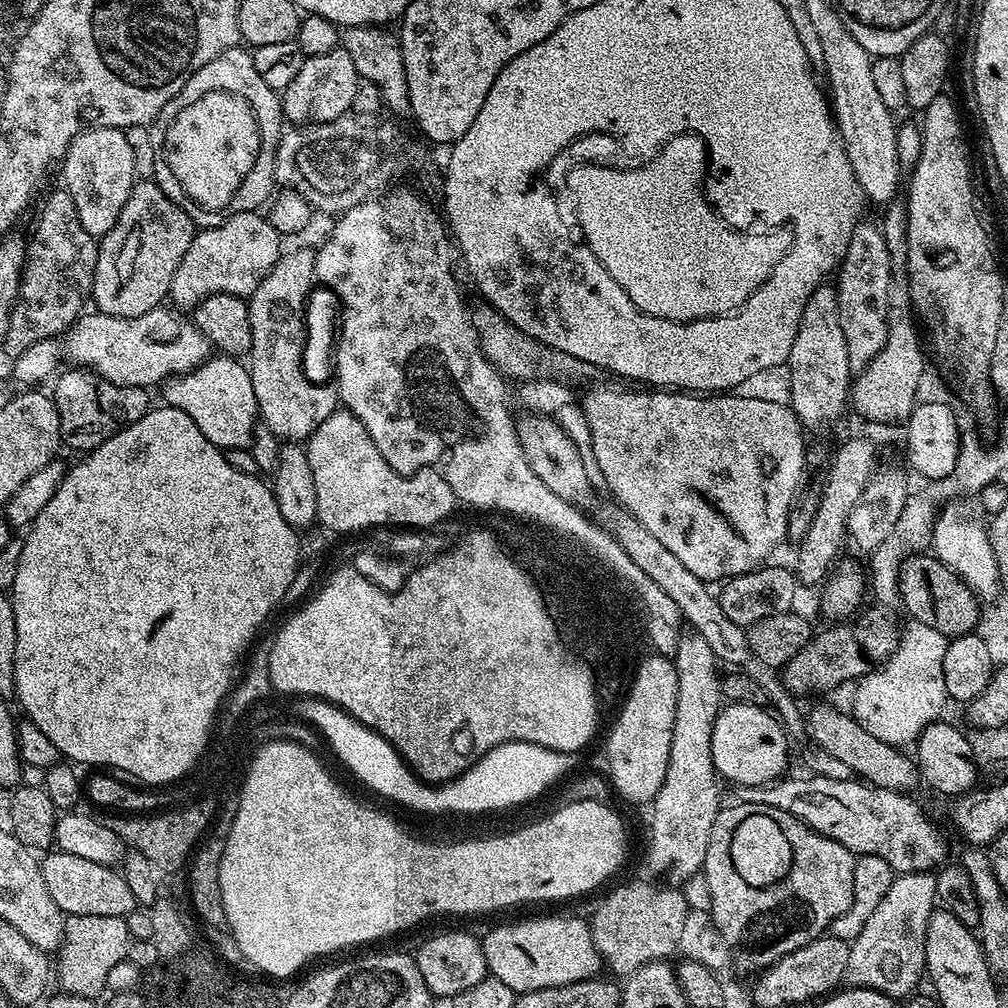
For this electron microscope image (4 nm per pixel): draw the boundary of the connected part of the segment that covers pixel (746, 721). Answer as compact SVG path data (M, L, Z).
M728 704L721 707L712 730L712 757L717 773L725 781L733 780L736 786L758 786L779 780L785 775L784 767L788 764L788 746L790 740L781 727L780 720L767 707L759 708L749 704Z

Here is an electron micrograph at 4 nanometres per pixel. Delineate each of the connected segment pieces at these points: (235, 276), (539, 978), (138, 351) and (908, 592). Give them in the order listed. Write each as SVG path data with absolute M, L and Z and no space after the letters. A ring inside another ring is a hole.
M259 211L233 212L225 220L225 224L213 228L201 227L190 242L190 250L178 262L170 291L171 303L177 309L195 309L207 296L223 292L248 298L278 262L282 253L281 234Z
M540 916L517 924L500 924L482 936L482 943L489 973L502 978L518 994L591 980L602 972L589 921L576 916Z
M168 306L138 314L138 318L114 318L92 310L68 329L62 352L69 365L97 372L118 386L151 389L152 384L160 386L171 377L192 372L210 355L208 339L184 316Z
M915 553L905 557L899 570L899 599L915 623L930 626L943 636L971 635L980 619L981 601L956 572L937 560L935 555Z

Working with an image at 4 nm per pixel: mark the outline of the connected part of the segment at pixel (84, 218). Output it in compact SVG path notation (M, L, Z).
M85 127L70 142L62 161L64 167L63 191L70 194L74 202L74 210L78 210L78 222L82 222L82 230L97 238L105 236L114 226L118 214L122 214L122 206L126 206L126 198L130 198L132 185L138 179L136 173L136 156L132 153L132 144L125 133L119 128L89 128Z

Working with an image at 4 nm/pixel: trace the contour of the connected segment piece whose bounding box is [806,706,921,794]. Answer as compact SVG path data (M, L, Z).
M822 706L810 711L806 716L807 735L817 745L819 751L833 755L841 762L846 762L850 770L861 781L874 788L889 788L895 792L911 793L915 784L921 783L920 770L911 755L903 756L899 747L888 745L863 729L862 725L847 711L828 710Z

